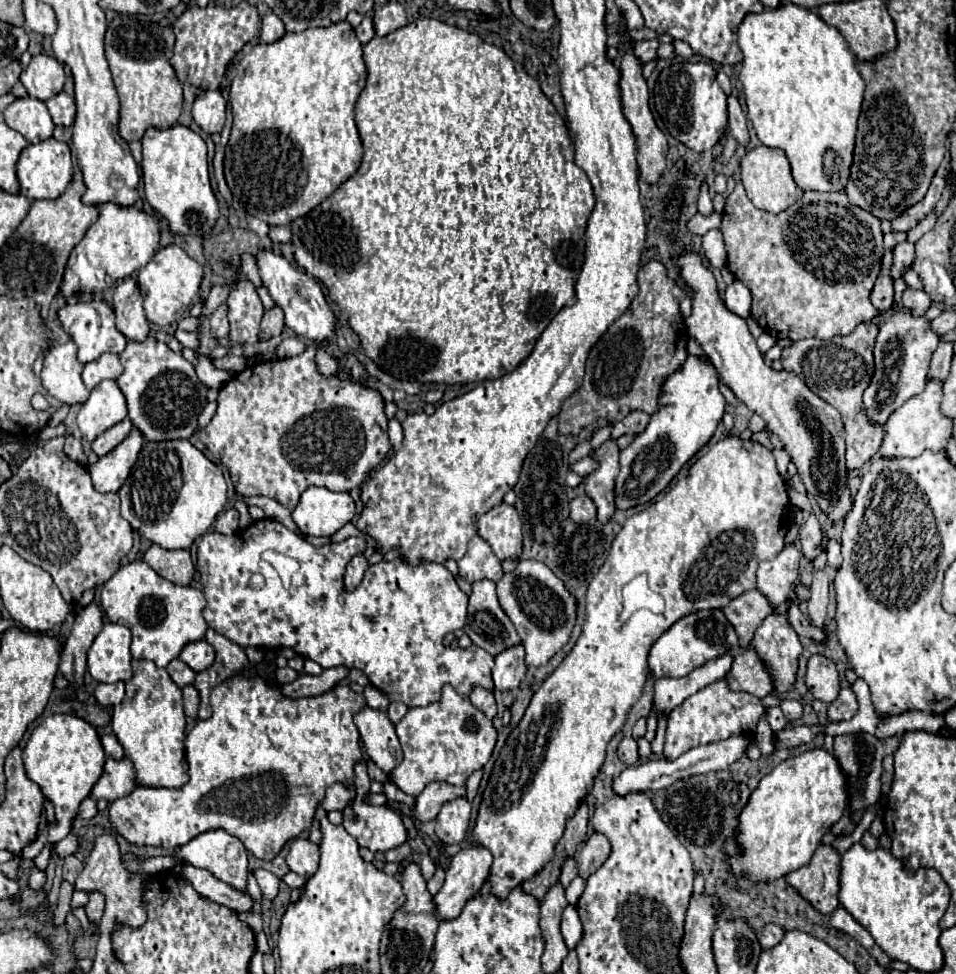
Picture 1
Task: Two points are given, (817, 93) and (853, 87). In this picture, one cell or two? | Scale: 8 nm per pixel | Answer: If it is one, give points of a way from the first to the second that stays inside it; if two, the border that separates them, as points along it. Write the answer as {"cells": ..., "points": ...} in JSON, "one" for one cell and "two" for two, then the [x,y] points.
{"cells":"one","points":[[836,94]]}

